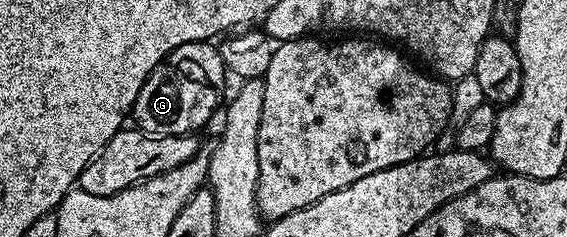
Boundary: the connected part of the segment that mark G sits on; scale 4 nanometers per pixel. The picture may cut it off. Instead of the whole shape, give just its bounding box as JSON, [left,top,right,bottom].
[132,42,228,134]

